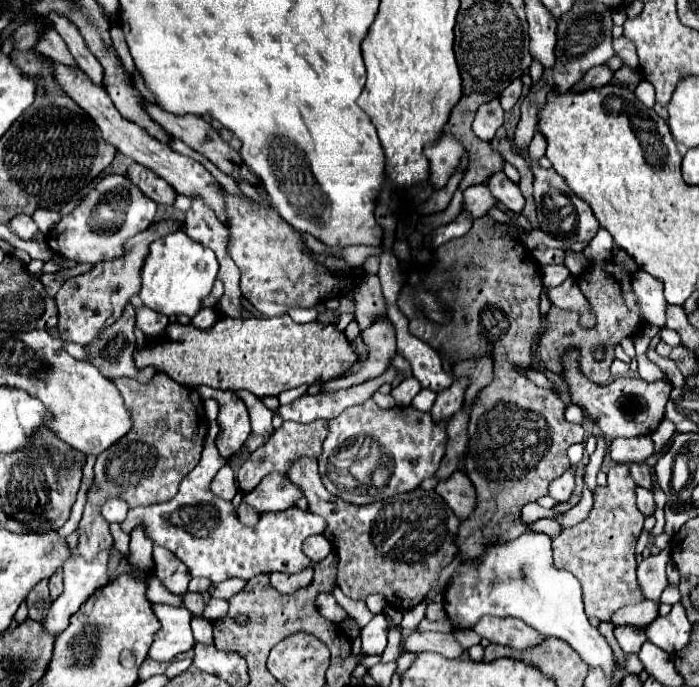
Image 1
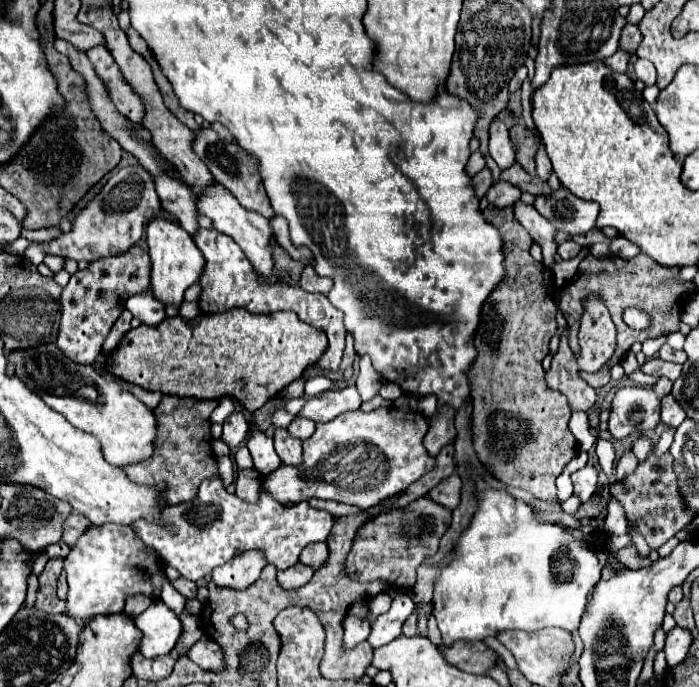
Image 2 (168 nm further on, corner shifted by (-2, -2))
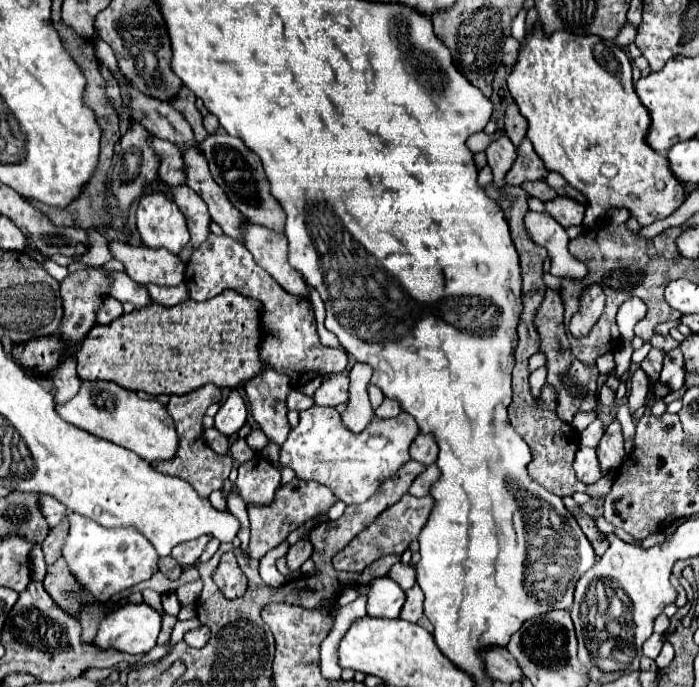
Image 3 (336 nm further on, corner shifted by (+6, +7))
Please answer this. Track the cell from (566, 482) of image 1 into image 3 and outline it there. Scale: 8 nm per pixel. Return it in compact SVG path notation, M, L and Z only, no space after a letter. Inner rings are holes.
M581 447L577 451L577 457L575 457L575 473L577 473L579 481L583 481L583 483L595 483L595 481L599 481L603 477L603 471L599 469L599 463L597 463L595 449Z

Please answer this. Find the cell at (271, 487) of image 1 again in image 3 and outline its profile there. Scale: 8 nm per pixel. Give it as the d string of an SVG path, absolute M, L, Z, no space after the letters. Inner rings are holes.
M317 407L299 411L299 425L289 431L281 447L281 463L291 467L299 479L315 479L335 491L339 501L347 505L367 501L383 479L391 477L403 463L409 461L409 447L417 437L419 427L407 413L393 419L373 417L371 425L355 435L339 425L339 413L333 407Z

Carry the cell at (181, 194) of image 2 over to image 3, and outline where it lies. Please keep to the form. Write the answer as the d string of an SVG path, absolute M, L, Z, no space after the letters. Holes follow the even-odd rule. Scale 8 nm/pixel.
M179 185L179 189L171 189L171 193L173 193L175 203L179 205L179 209L185 215L187 227L189 227L189 233L191 233L189 243L177 255L183 263L187 263L189 257L191 257L191 253L207 239L211 217L209 217L205 201L193 189L189 189L187 185Z

